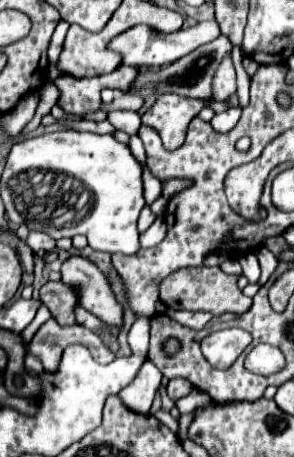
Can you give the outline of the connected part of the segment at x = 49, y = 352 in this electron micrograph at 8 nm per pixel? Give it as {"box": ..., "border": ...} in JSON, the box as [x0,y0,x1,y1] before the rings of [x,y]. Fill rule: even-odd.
{"box":[28,320,116,372],"border":[[[48,320],[34,336],[34,340],[28,346],[28,352],[38,356],[44,364],[46,372],[54,372],[58,368],[58,360],[62,356],[62,350],[70,344],[84,344],[90,348],[92,356],[100,364],[110,364],[116,356],[102,344],[102,340],[86,330],[80,324],[74,326],[58,326],[56,320]]]}

